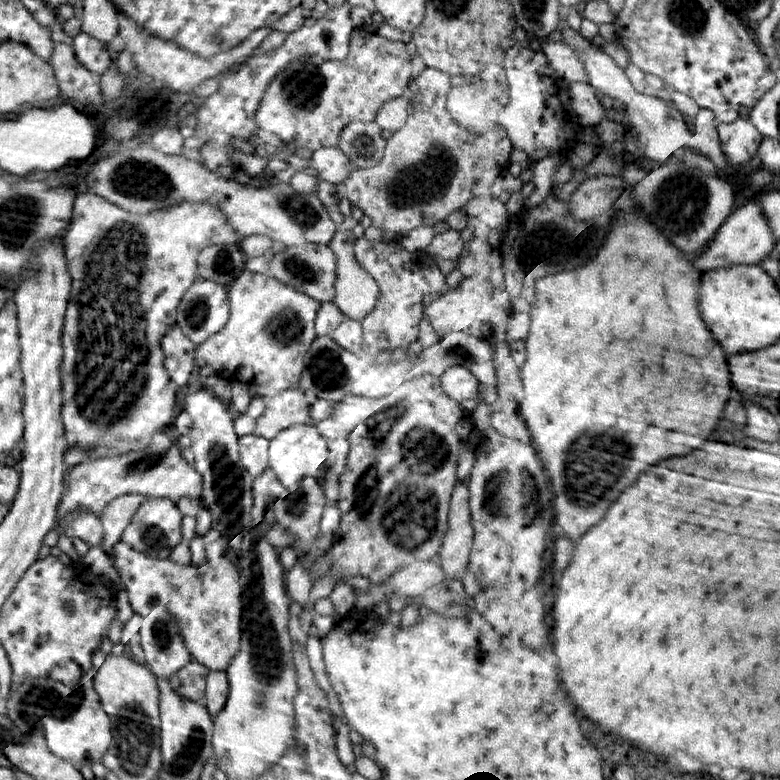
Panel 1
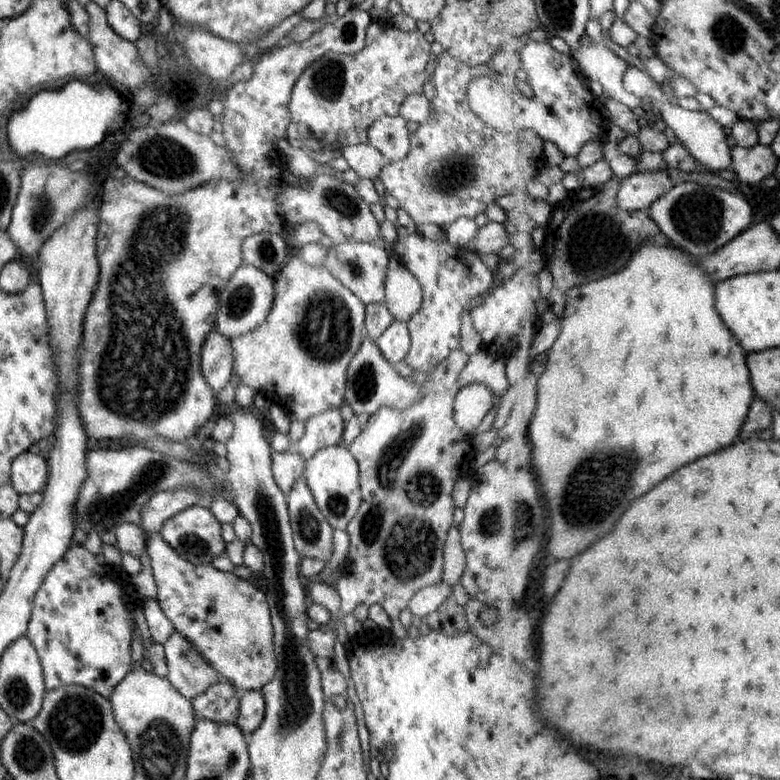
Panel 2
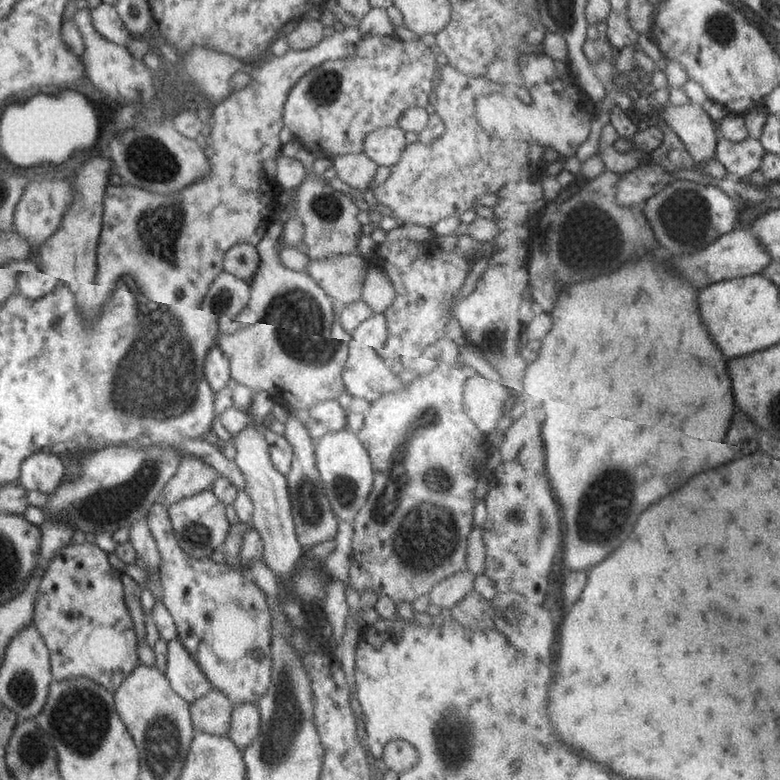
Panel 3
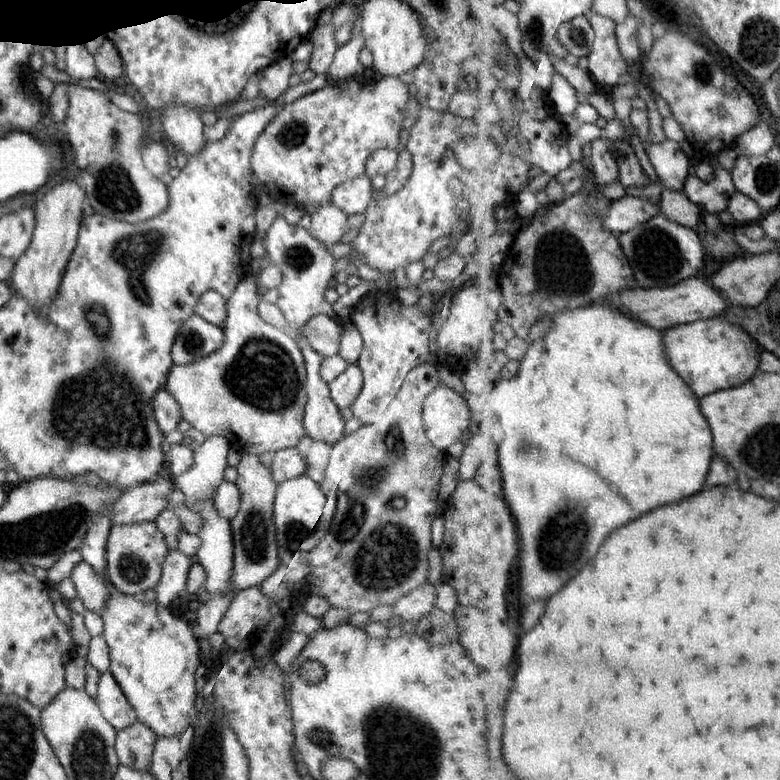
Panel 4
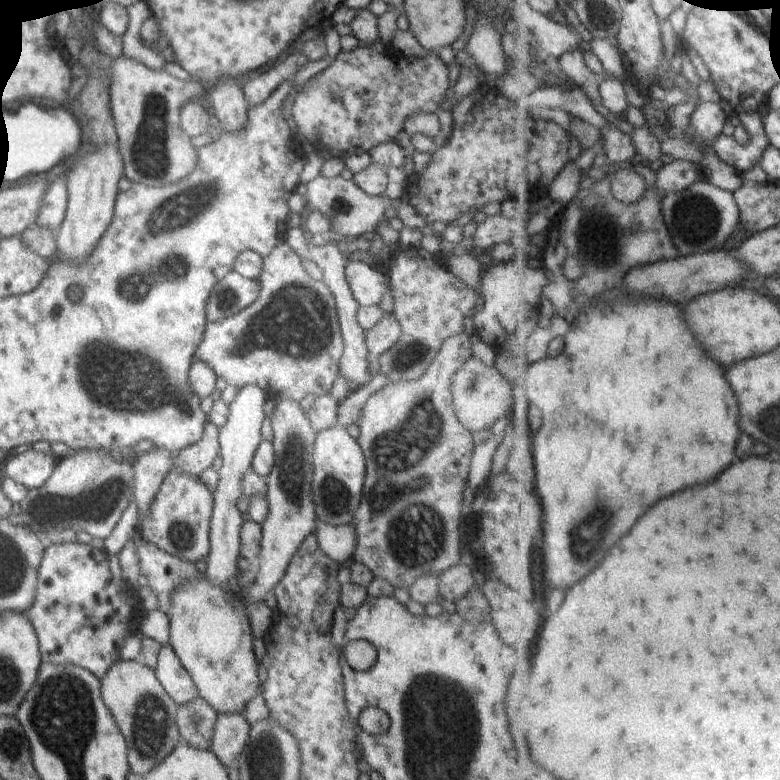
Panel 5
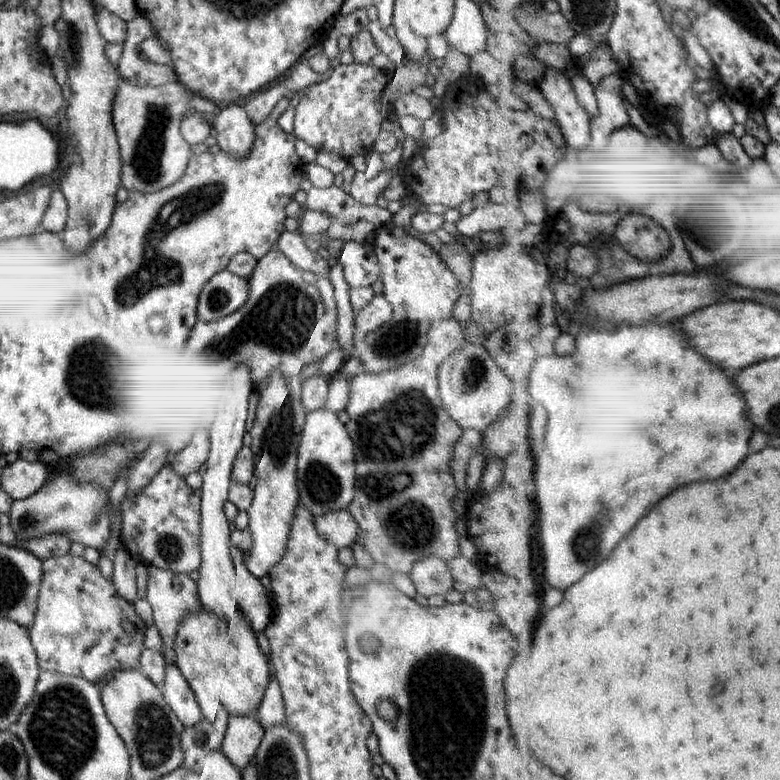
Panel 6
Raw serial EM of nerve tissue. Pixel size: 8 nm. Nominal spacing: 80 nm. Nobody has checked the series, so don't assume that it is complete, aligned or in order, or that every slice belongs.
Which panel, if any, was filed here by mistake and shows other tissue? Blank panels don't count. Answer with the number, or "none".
none

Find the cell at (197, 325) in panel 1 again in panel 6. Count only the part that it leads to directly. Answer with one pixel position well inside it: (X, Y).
(222, 296)

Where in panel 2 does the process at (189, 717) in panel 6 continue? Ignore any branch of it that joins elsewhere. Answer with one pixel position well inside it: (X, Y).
(189, 673)

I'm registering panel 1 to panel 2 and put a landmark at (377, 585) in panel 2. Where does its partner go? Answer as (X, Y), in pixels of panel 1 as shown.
(368, 553)

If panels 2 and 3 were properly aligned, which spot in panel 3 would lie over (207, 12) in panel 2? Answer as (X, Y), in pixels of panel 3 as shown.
(197, 18)

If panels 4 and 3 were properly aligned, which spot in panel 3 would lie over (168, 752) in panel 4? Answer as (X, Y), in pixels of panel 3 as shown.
(243, 724)

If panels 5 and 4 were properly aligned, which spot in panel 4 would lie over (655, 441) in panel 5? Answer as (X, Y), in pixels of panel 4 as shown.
(625, 467)

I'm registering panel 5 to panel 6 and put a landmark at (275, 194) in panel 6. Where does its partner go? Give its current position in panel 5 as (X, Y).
(278, 188)

